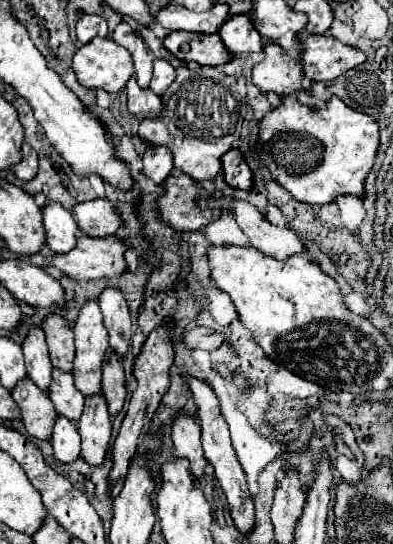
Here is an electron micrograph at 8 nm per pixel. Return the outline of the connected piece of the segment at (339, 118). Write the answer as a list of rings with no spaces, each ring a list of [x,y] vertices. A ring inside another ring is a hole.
[[[292,96],[280,98],[280,104],[258,122],[258,144],[254,148],[272,178],[306,204],[328,204],[344,194],[362,196],[362,184],[374,164],[376,150],[376,120],[346,106],[338,96],[332,96],[326,108],[304,106]]]

